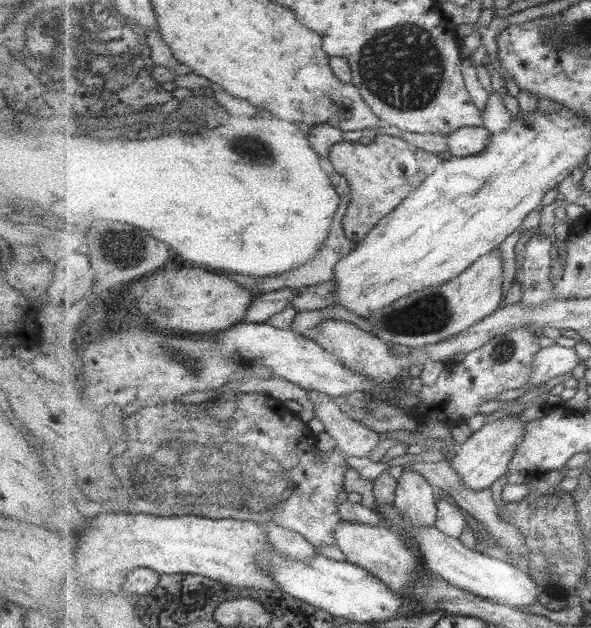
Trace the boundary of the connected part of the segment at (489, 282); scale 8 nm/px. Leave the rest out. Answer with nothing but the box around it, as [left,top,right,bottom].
[367,250,504,349]

